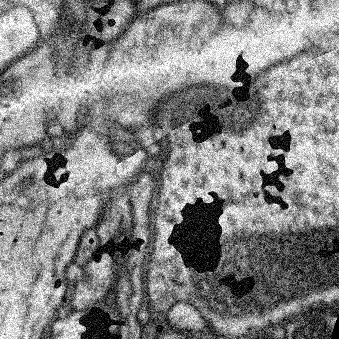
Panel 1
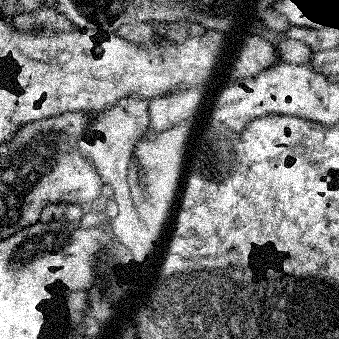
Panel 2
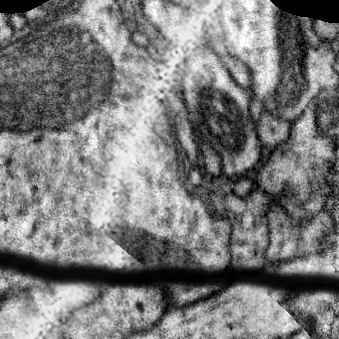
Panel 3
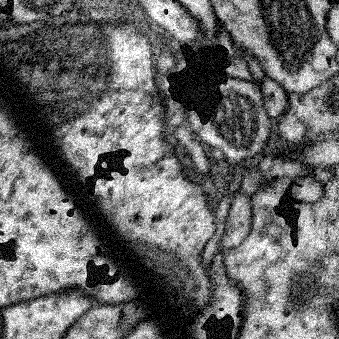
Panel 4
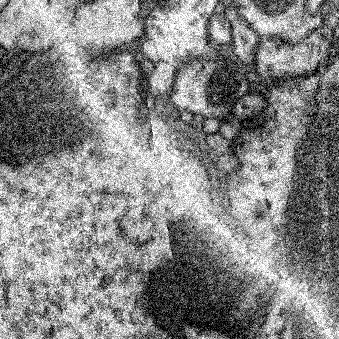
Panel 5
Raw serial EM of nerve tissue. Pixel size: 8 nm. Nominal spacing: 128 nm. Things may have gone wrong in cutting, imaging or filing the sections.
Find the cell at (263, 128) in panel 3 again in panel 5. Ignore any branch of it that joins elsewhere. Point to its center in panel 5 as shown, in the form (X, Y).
(245, 41)

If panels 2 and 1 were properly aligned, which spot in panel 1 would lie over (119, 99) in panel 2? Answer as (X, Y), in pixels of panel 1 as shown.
(44, 56)

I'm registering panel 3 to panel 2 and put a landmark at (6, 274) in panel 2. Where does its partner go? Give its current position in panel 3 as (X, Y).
(294, 76)

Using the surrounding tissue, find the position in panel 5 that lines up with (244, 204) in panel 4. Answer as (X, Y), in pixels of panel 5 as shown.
(236, 163)

